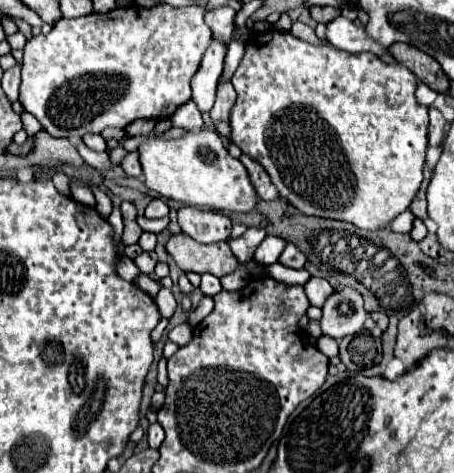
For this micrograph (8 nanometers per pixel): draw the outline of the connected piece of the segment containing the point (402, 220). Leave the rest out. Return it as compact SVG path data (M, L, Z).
M409 209L398 215L392 223L390 223L390 229L396 231L396 233L409 234L412 229L413 218L409 215Z

